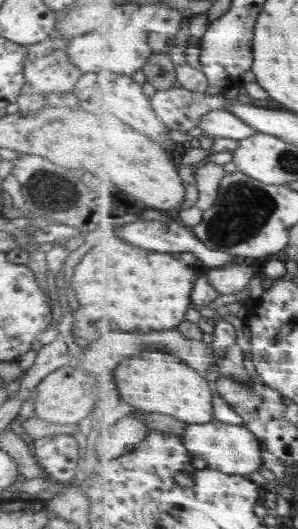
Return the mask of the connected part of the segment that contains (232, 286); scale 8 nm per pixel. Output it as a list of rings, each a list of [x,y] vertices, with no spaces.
[[[241,259],[240,264],[227,267],[212,268],[207,277],[213,289],[219,295],[230,295],[244,291],[254,279],[251,259]]]

